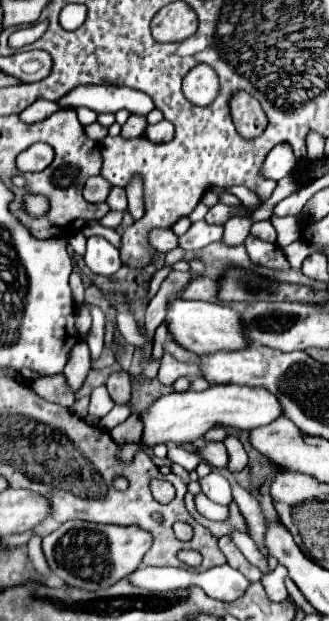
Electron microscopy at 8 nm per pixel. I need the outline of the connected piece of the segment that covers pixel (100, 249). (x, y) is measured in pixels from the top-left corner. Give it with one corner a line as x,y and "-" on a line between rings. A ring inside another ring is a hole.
89,237
85,263
97,275
113,275
121,267
119,249
103,237

